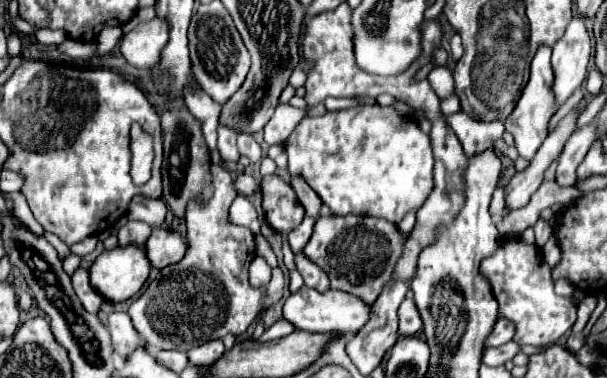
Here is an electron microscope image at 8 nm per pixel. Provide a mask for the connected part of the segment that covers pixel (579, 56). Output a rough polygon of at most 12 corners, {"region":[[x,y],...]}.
{"region":[[573,17],[553,45],[555,97],[565,99],[587,77],[591,39]]}

